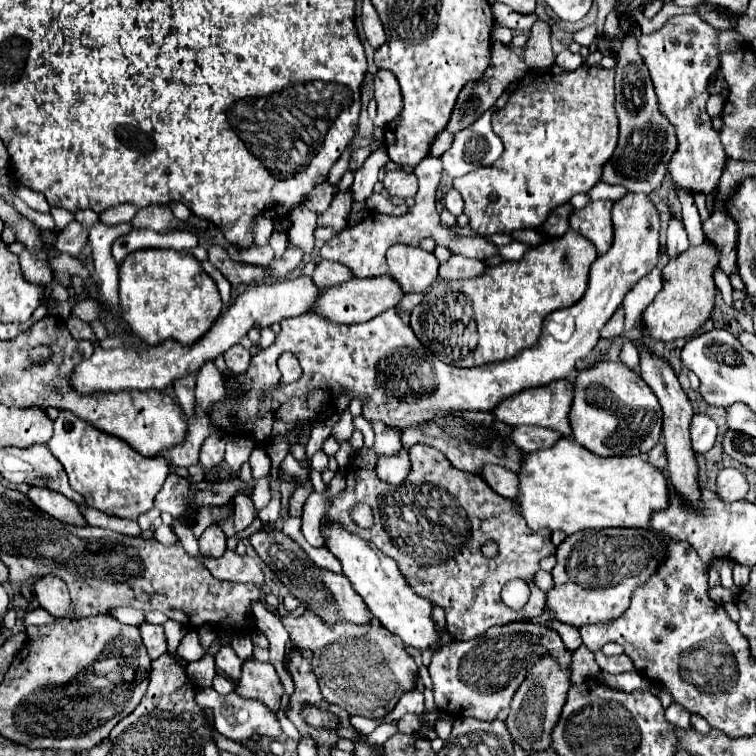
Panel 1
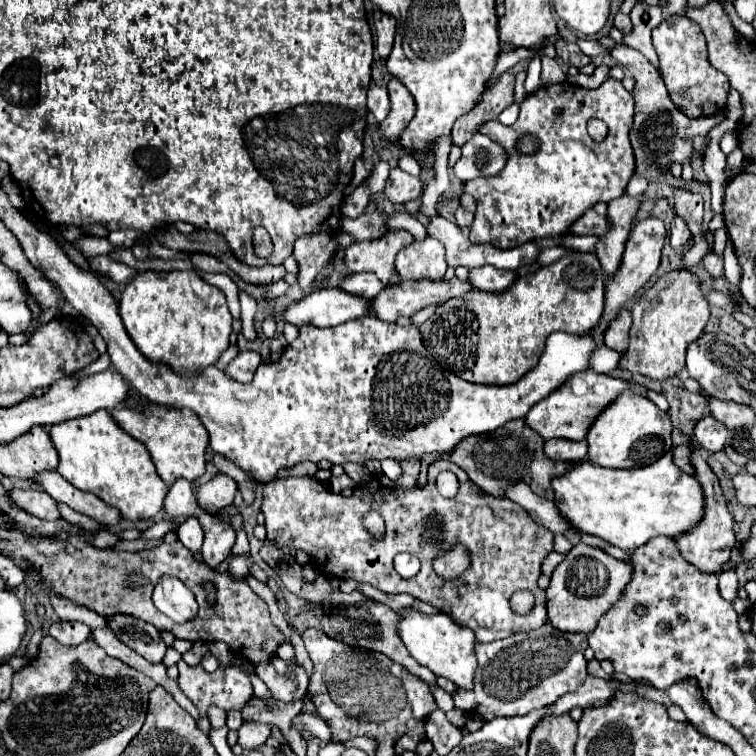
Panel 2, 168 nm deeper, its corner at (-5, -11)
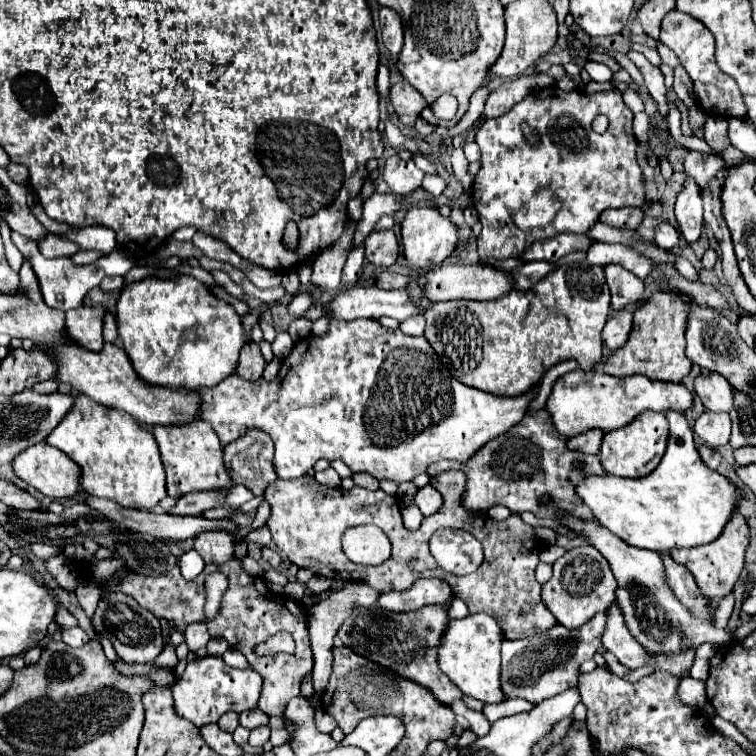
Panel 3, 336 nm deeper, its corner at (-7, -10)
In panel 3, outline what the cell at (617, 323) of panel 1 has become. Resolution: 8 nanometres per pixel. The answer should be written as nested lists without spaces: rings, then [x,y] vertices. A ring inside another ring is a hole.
[[[616,310],[610,314],[604,330],[602,330],[602,338],[608,350],[620,350],[630,334],[632,328],[632,312],[628,310]]]

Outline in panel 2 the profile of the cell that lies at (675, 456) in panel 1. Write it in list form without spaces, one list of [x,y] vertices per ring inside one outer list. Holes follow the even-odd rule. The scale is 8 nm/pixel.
[[[692,449],[692,463],[696,467],[696,477],[700,479],[700,485],[704,487],[704,497],[706,497],[706,507],[708,511],[704,513],[704,523],[700,523],[700,527],[696,527],[696,531],[692,531],[692,535],[682,535],[680,539],[676,539],[678,551],[680,555],[692,563],[694,567],[698,567],[704,573],[722,573],[724,565],[730,561],[730,555],[736,547],[736,533],[734,533],[734,515],[728,511],[728,503],[722,495],[718,477],[712,473],[712,469],[708,467],[708,463],[700,457],[698,449]]]

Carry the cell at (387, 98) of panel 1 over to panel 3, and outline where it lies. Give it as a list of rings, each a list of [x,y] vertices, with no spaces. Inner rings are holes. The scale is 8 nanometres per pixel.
[[[396,82],[390,88],[390,100],[404,128],[412,128],[420,112],[426,108],[426,100],[408,82]]]

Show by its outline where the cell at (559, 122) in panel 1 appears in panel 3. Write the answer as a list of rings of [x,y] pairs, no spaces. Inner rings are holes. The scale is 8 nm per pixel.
[[[556,84],[530,92],[502,118],[484,120],[476,132],[476,144],[482,150],[480,170],[472,186],[472,204],[478,210],[482,232],[478,236],[480,258],[506,260],[520,254],[536,240],[554,238],[558,234],[586,234],[596,222],[602,210],[622,206],[644,204],[642,168],[638,166],[636,148],[638,142],[632,132],[632,110],[624,104],[622,92],[612,88],[596,94],[584,90],[564,92]],[[598,114],[606,114],[610,128],[604,134],[596,134],[590,124]],[[522,122],[534,126],[540,132],[540,144],[528,146],[522,140]]]

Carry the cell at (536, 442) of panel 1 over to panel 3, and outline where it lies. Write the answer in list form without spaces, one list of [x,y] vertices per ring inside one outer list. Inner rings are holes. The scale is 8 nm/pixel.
[[[590,430],[588,434],[578,434],[568,440],[570,450],[578,450],[582,454],[598,454],[600,442],[602,442],[604,432],[602,430]]]

